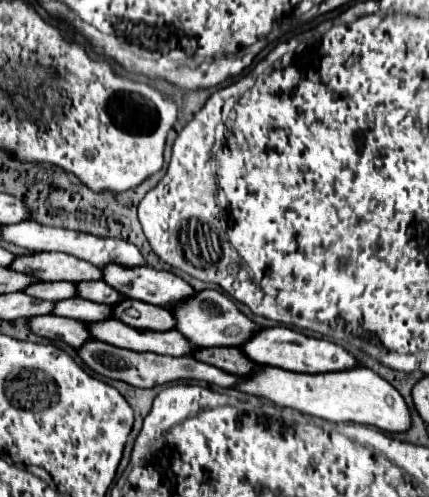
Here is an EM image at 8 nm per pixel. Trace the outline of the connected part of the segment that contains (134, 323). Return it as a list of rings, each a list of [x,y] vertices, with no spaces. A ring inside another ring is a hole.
[[[128,300],[122,302],[122,306],[114,308],[114,318],[120,322],[132,326],[132,328],[142,328],[142,330],[174,330],[176,328],[176,318],[170,310],[162,306],[150,306],[146,302],[138,300]]]

